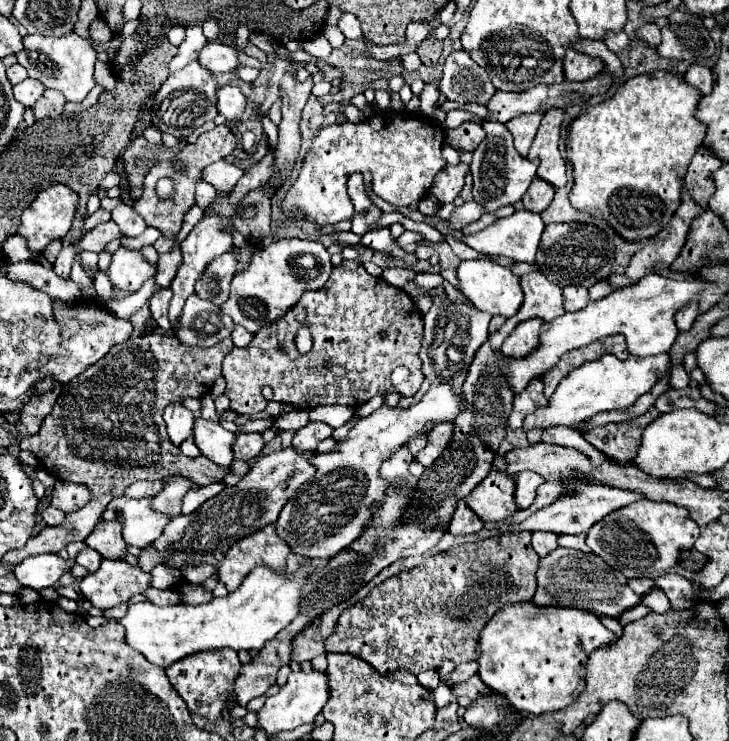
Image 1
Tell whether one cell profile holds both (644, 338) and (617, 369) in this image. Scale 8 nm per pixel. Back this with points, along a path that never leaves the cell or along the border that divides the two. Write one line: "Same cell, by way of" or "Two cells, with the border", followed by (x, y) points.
Two cells, with the border (631, 354), (644, 356), (669, 353)

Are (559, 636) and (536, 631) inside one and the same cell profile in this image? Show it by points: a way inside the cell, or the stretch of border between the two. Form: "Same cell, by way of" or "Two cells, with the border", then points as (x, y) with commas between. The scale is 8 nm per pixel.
Same cell, by way of (547, 631)

